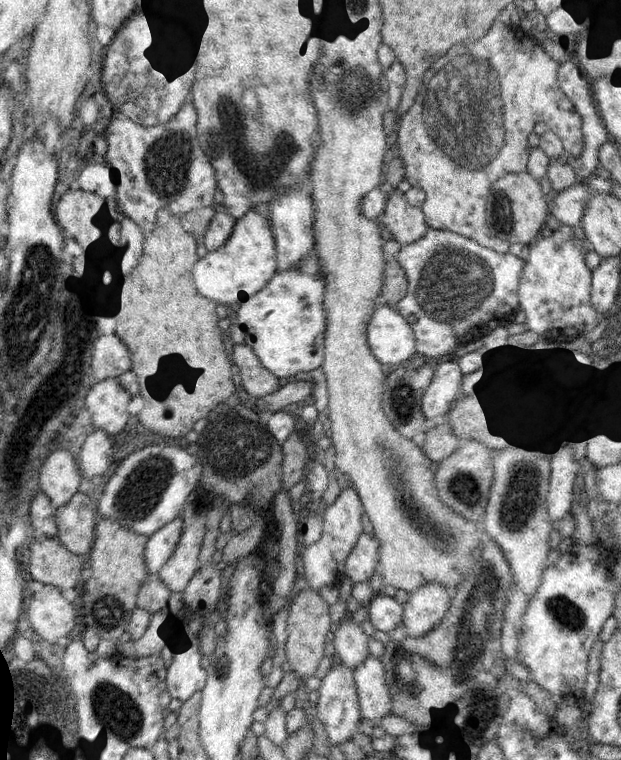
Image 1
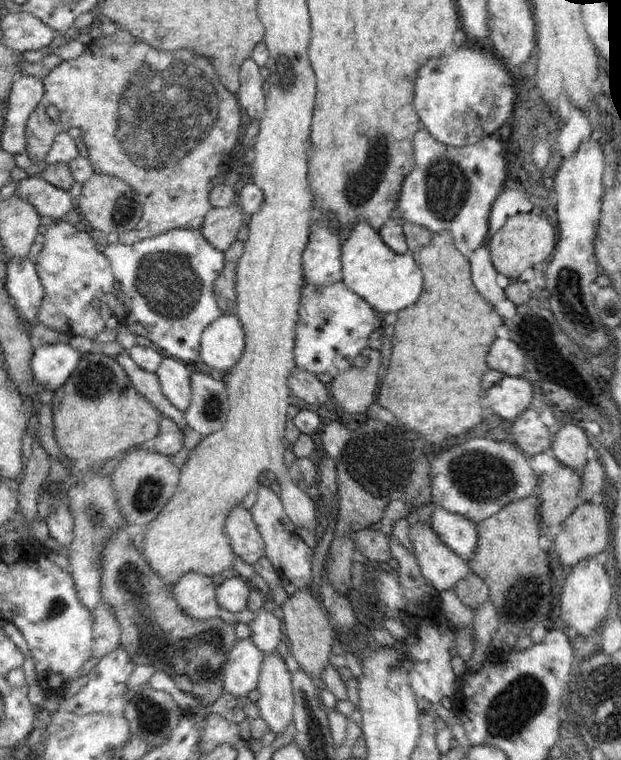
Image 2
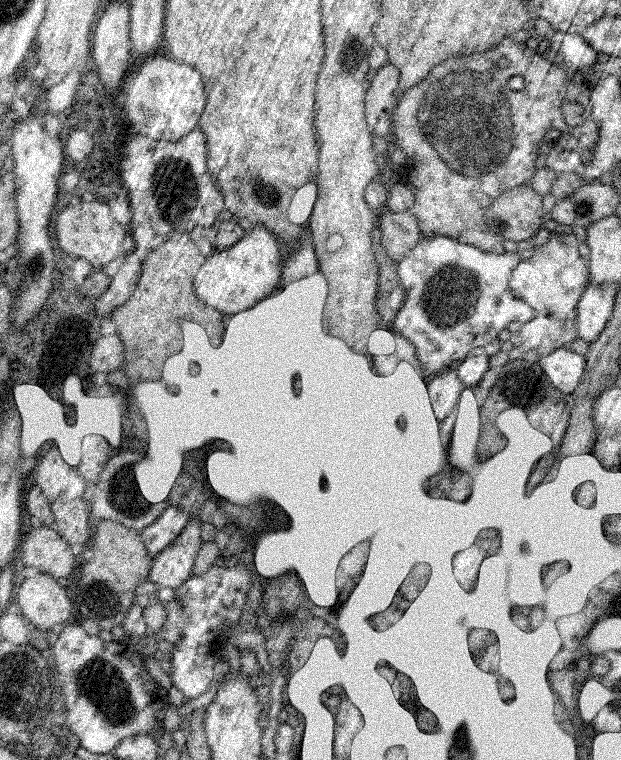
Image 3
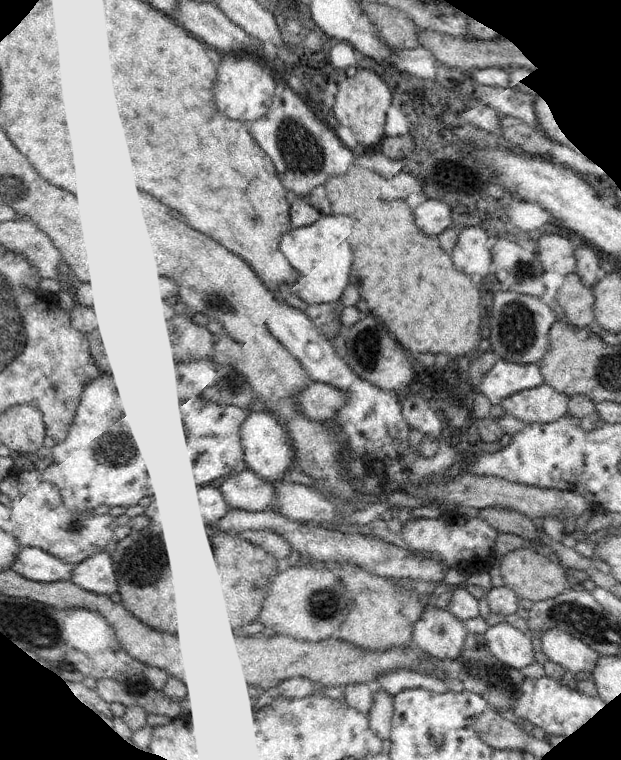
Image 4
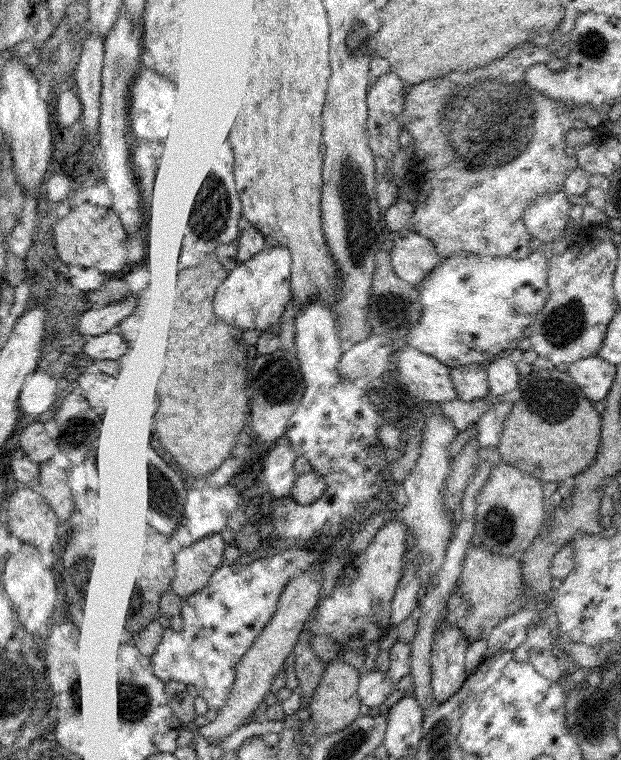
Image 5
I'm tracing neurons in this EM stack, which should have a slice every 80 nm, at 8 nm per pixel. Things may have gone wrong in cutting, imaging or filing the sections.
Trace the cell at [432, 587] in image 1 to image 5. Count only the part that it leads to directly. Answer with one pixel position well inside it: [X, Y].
[448, 660]

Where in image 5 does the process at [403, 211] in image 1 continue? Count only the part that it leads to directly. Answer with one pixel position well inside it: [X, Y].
[412, 258]

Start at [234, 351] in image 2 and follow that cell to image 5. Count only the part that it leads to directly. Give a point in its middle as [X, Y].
[427, 378]

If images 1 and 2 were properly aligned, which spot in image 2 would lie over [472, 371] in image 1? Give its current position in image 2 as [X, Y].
[147, 369]

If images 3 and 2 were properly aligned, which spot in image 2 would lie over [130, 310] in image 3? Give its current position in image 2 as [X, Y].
[480, 316]

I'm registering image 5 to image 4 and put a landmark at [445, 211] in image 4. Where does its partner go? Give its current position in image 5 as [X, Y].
[89, 351]

